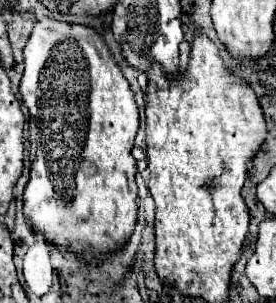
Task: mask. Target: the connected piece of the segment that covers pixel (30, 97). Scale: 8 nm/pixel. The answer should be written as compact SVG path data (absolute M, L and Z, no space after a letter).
M39 19L27 39L27 45L23 49L23 63L25 63L25 71L23 71L23 77L21 77L21 85L19 85L19 91L21 91L21 97L23 97L23 105L29 109L29 115L31 115L31 121L29 121L29 157L31 157L31 175L29 175L29 183L25 187L25 193L23 193L23 201L25 201L25 207L23 207L23 213L29 221L29 225L43 233L43 237L49 241L49 243L59 243L61 247L65 249L71 249L71 251L77 251L81 257L85 259L101 259L103 253L109 253L109 251L115 251L115 249L121 249L121 245L125 245L127 237L133 233L133 227L135 227L135 221L137 221L137 185L135 185L135 173L137 173L137 167L135 167L135 159L131 155L131 149L133 149L133 139L137 135L137 127L139 127L139 109L137 109L137 103L135 103L135 95L129 87L129 81L123 77L121 73L121 67L119 63L115 61L113 53L109 51L105 39L91 27L87 25L81 25L81 23L65 23L65 21L55 21L55 19Z

